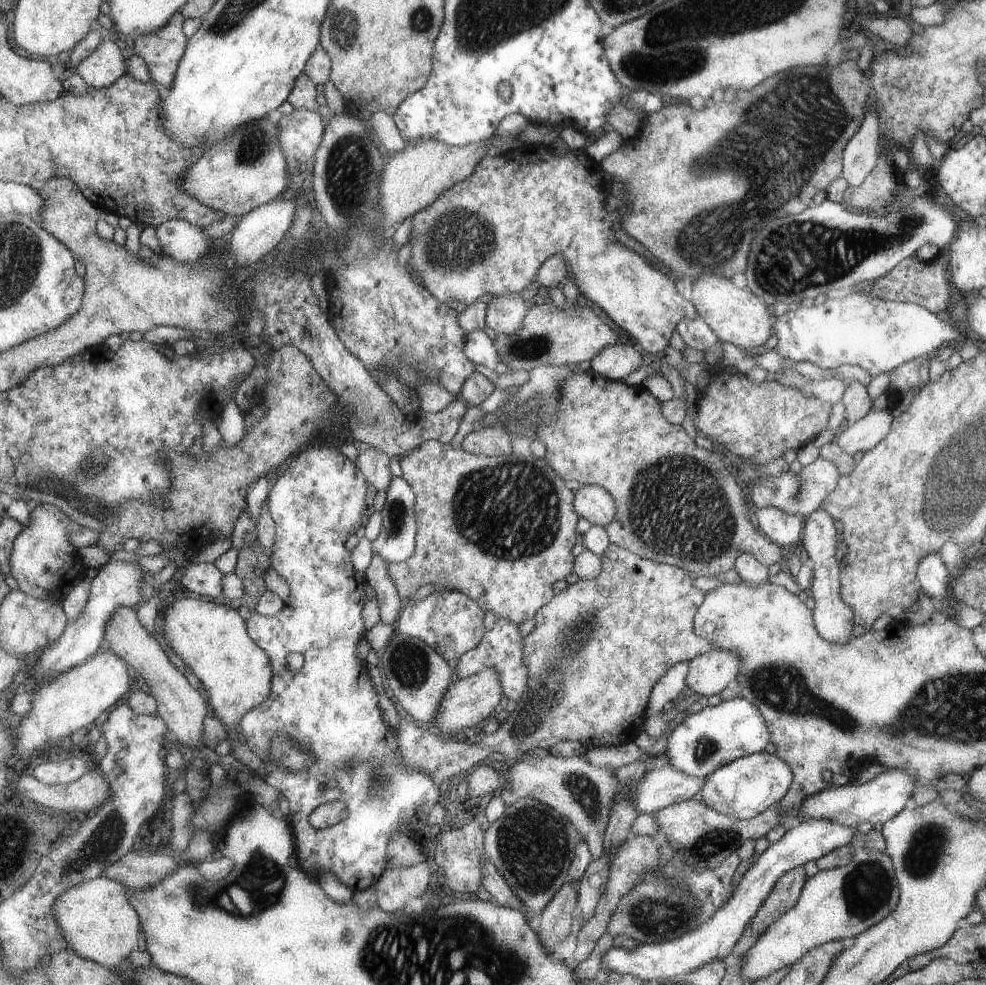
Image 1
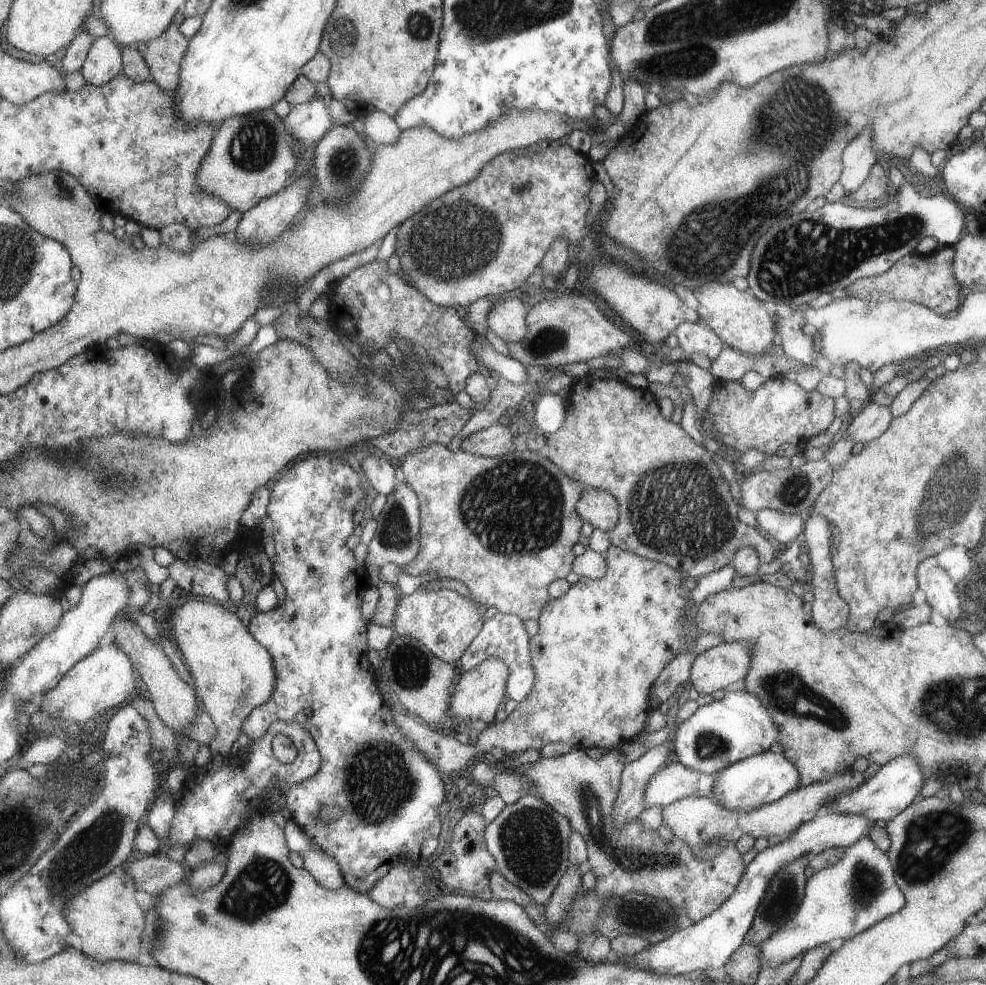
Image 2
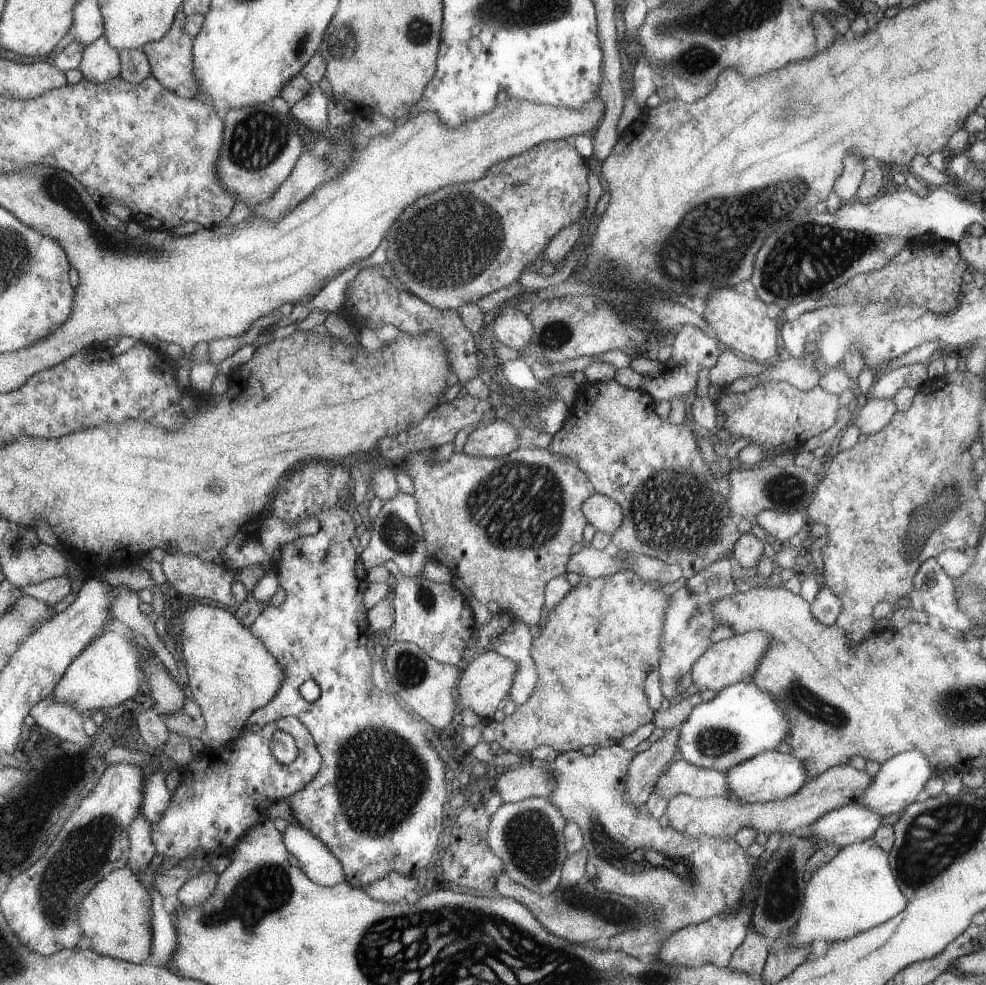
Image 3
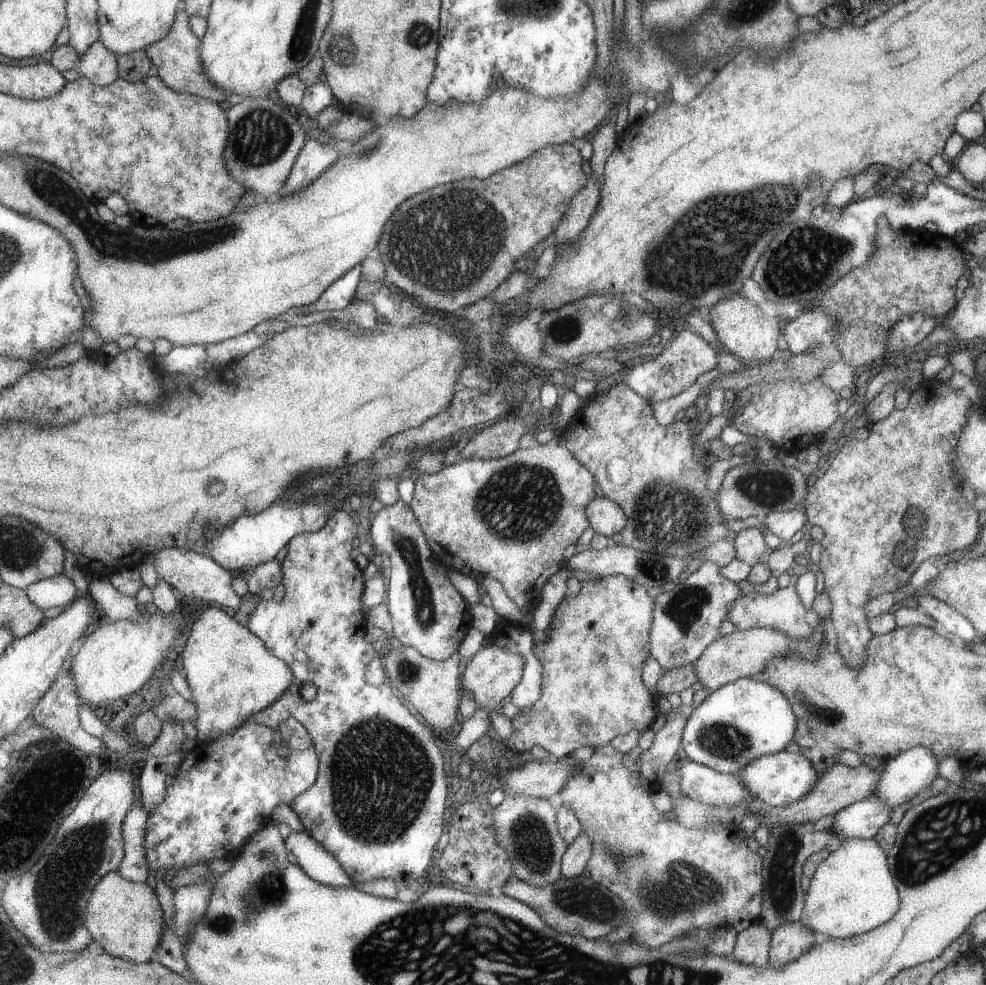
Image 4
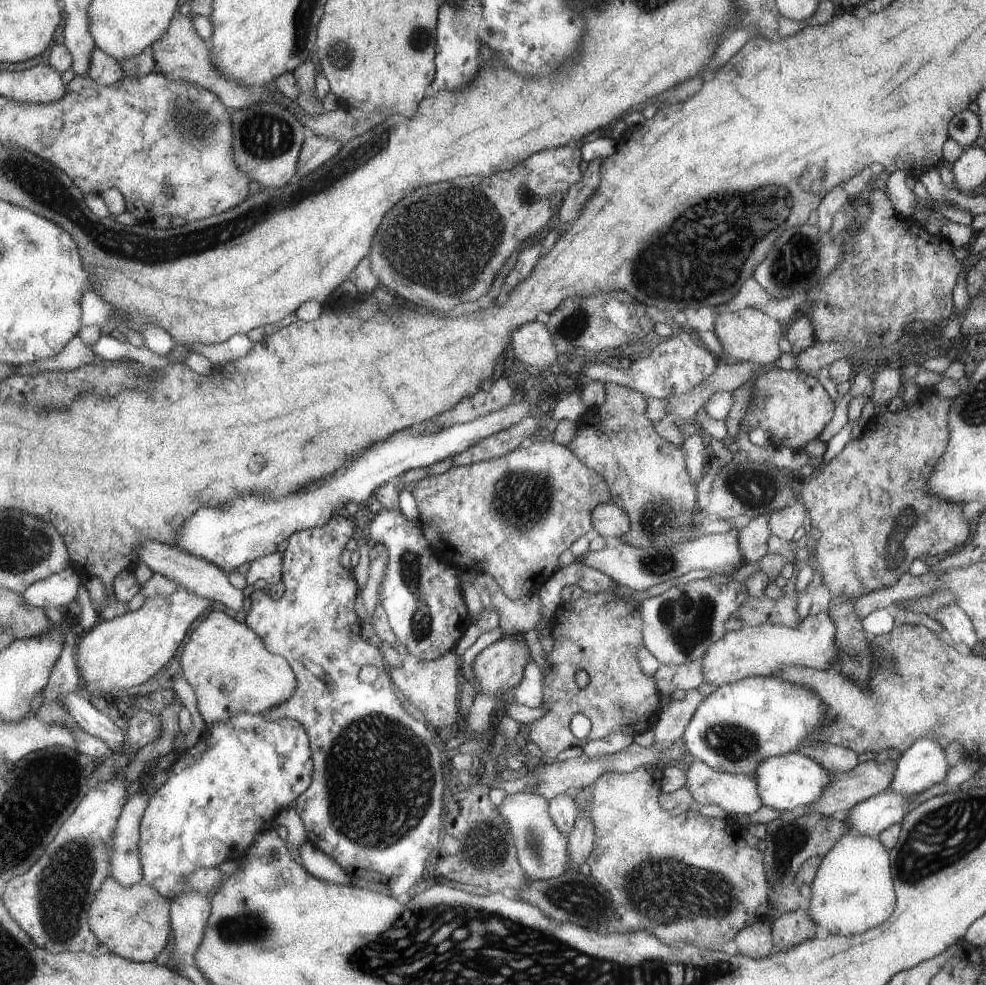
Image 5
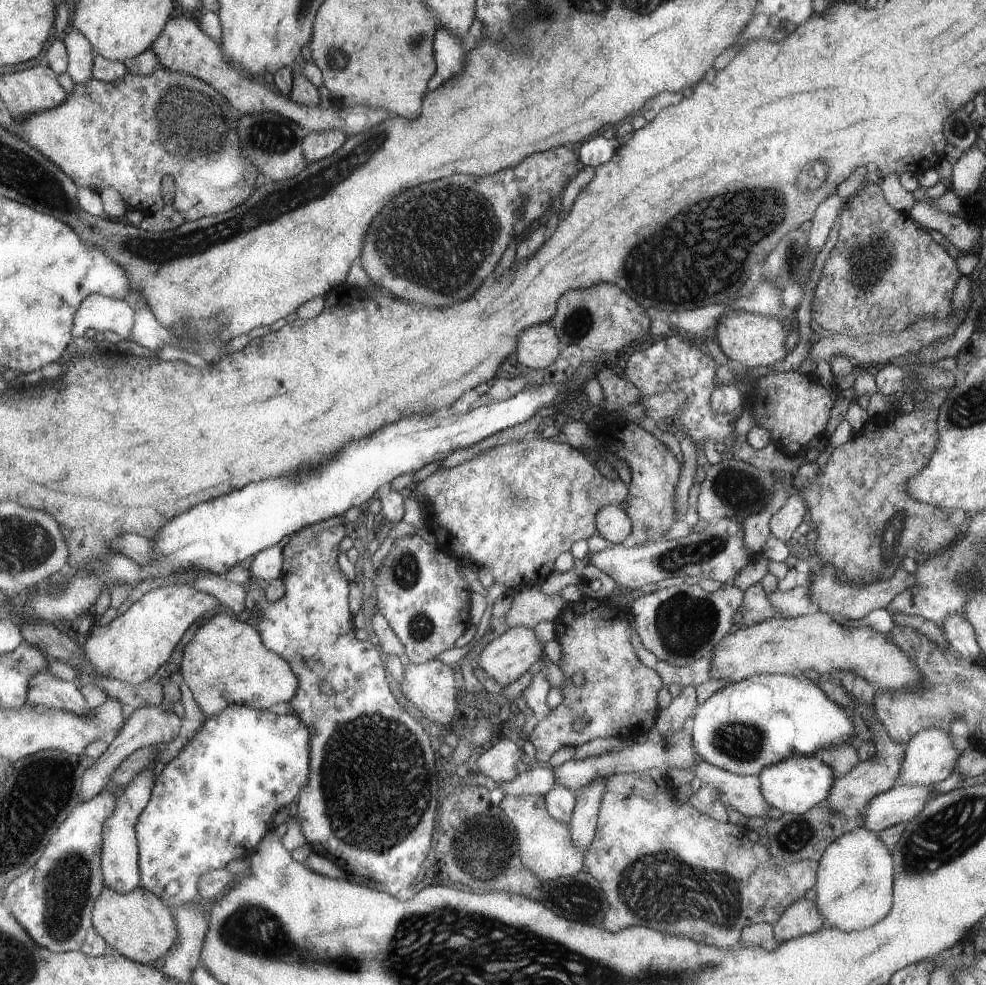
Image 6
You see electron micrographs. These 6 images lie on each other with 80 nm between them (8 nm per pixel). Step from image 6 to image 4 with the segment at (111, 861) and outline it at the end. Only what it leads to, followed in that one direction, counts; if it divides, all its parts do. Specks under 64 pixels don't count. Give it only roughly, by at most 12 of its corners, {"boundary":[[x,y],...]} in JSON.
{"boundary":[[143,802],[124,820],[125,858],[119,872],[149,881]]}

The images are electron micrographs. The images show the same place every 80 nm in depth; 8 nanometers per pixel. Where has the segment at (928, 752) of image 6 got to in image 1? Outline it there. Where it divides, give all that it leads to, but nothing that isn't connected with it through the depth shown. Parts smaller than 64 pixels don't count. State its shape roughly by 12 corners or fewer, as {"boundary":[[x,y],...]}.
{"boundary":[[897,767],[805,797],[800,818],[884,823],[919,783]]}

